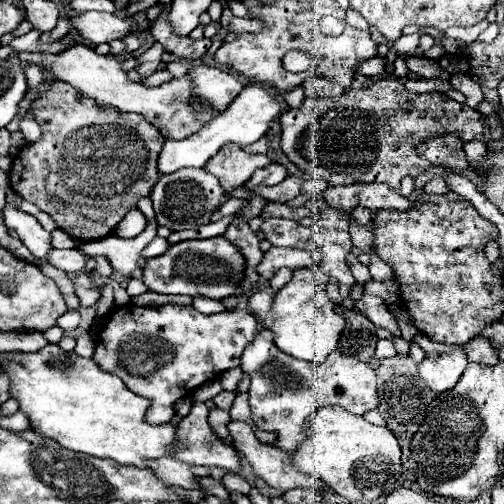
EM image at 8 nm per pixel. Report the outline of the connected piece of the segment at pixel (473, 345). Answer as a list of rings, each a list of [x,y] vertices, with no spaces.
[[[476,336],[472,342],[468,342],[468,344],[464,346],[464,352],[466,352],[466,356],[468,356],[470,362],[488,364],[488,366],[492,366],[492,364],[498,362],[496,350],[492,348],[490,340],[484,338],[484,336]]]

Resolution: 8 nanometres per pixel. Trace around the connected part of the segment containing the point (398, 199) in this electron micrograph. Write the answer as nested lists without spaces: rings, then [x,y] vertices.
[[[374,182],[374,184],[352,184],[352,186],[328,186],[324,190],[324,200],[334,206],[342,208],[346,212],[352,212],[356,206],[364,206],[370,210],[402,210],[412,208],[412,200],[406,200],[396,190],[388,188],[386,184]]]

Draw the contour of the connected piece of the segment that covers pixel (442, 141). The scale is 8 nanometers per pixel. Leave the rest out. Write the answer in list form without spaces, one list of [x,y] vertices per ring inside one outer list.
[[[452,136],[426,140],[416,150],[420,156],[424,156],[434,166],[446,166],[455,172],[461,172],[469,167],[463,150],[463,142]]]

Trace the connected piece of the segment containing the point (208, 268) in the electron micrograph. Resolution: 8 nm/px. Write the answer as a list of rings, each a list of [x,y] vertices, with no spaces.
[[[224,236],[208,240],[186,240],[168,248],[166,254],[146,260],[142,270],[144,284],[158,294],[188,294],[192,298],[206,296],[214,300],[224,300],[228,296],[240,294],[240,284],[244,280],[246,260],[242,252],[228,242]]]

